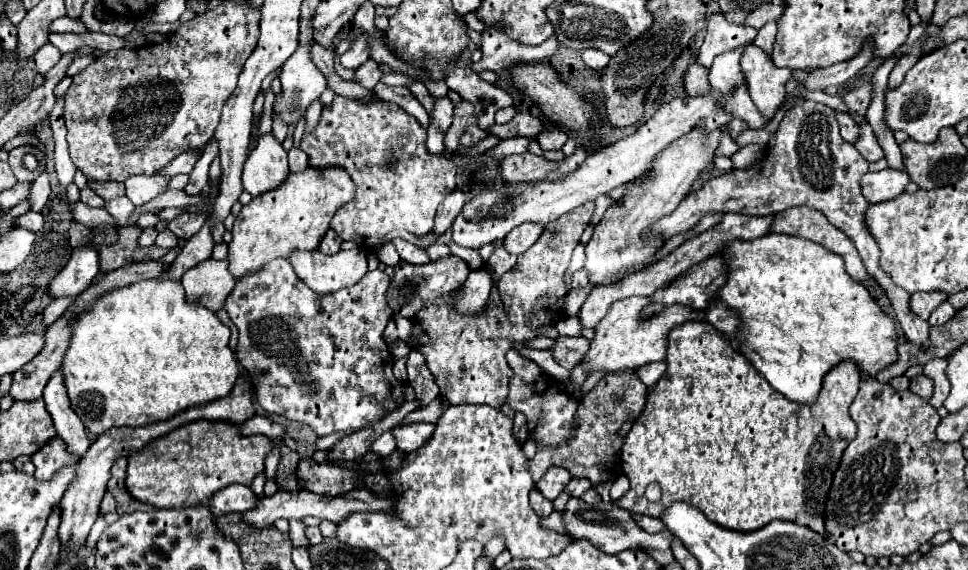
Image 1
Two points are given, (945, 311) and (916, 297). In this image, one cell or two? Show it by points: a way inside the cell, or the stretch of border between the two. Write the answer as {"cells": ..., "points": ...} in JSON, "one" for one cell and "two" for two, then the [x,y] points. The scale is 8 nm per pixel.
{"cells":"two","points":[[927,321],[929,319],[929,316],[934,312],[934,309],[937,309],[937,306],[940,306],[943,302],[946,301]]}

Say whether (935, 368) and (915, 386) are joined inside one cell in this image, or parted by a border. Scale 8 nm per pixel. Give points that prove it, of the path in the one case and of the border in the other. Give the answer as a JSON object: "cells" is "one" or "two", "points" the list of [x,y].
{"cells":"two","points":[[923,374],[925,376],[928,376],[933,381],[934,384],[933,395],[932,397],[930,397],[930,399]]}

